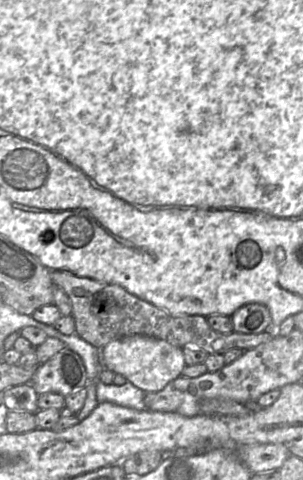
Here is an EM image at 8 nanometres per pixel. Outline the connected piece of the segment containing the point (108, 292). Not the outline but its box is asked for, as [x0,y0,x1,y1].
[51,270,275,354]

